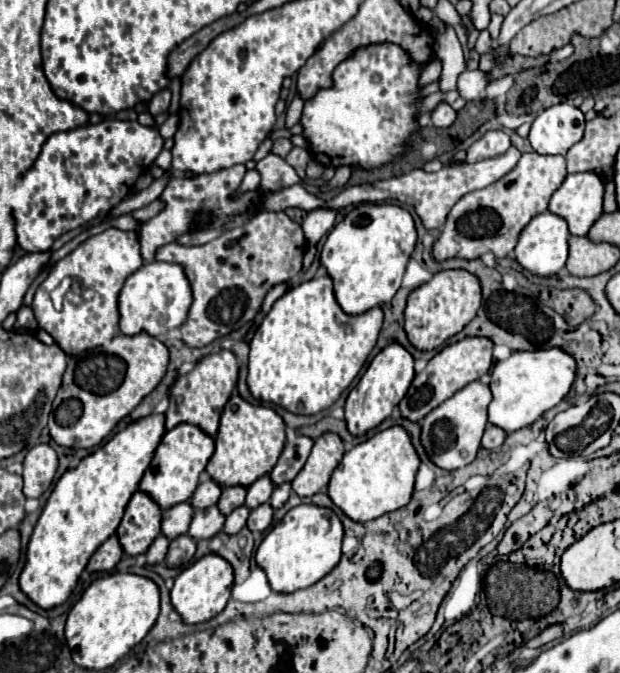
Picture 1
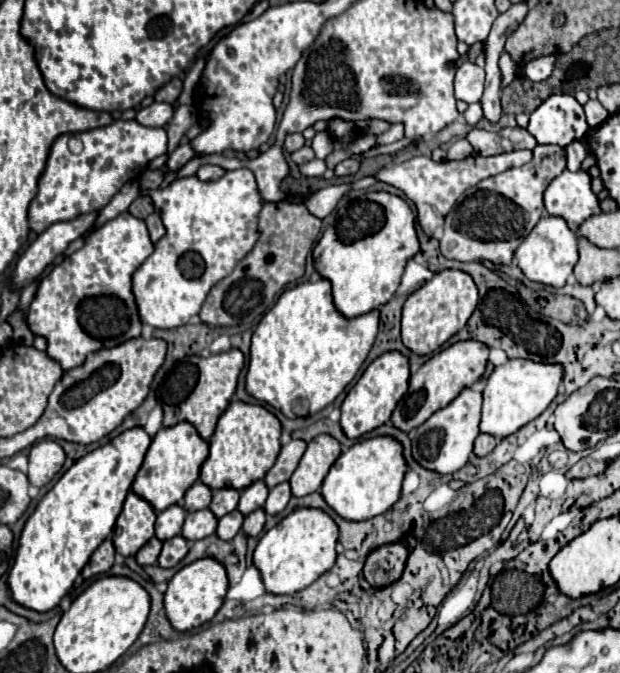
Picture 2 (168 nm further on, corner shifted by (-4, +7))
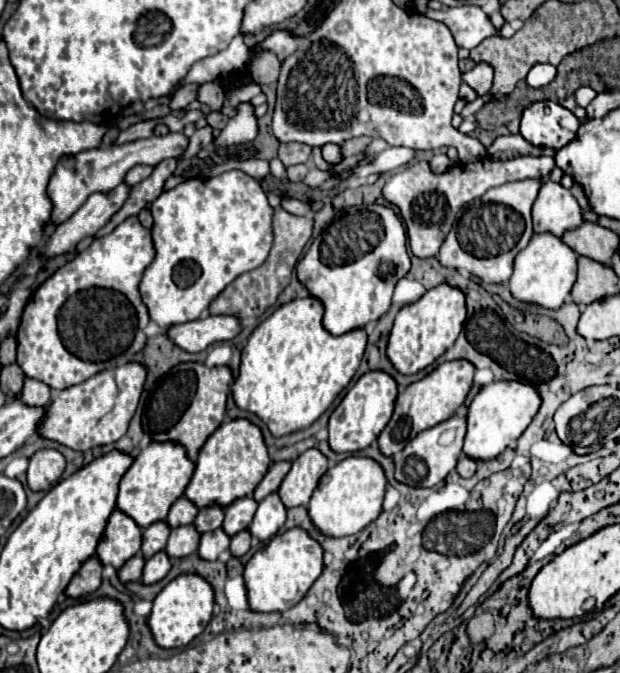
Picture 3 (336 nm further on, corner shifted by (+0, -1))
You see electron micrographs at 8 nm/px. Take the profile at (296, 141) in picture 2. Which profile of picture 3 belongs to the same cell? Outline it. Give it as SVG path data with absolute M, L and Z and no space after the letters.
M288 142L288 144L280 144L280 150L278 150L278 158L282 160L282 164L288 168L288 166L294 166L294 164L306 164L308 158L310 158L310 146L306 144L300 144L300 142Z

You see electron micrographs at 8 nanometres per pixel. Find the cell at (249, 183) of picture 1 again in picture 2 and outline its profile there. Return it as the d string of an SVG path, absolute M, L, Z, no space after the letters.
M248 168L226 170L222 178L210 182L202 182L198 176L184 176L164 188L142 190L140 194L154 200L166 234L134 272L132 290L144 324L154 328L178 328L200 312L212 286L226 278L254 248L260 238L258 214L264 200Z

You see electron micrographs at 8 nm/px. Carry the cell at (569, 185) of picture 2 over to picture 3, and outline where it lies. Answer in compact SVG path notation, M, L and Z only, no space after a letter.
M546 180L542 186L532 206L532 218L534 232L552 232L556 236L562 236L584 222L582 208L572 192L552 180Z

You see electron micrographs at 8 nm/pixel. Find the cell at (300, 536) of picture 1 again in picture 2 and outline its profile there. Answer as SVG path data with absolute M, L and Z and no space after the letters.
M298 508L258 540L254 550L254 566L260 570L268 592L296 594L334 566L336 542L338 526L326 512L316 508Z

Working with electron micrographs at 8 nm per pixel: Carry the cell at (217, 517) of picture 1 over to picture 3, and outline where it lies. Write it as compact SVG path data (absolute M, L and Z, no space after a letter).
M178 526L170 532L168 544L166 544L166 554L170 558L182 558L188 556L192 552L198 550L198 542L200 542L200 534L196 530L196 526Z

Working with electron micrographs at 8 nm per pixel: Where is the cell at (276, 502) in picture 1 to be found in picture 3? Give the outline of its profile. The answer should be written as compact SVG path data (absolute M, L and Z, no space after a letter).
M272 492L258 504L258 510L250 526L250 534L260 540L270 540L284 526L284 520L286 520L286 506L282 504L280 496Z

